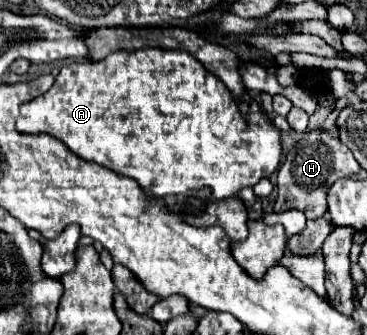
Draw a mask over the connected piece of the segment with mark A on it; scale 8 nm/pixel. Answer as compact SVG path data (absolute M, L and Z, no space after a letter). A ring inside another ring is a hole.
M139 49L133 53L117 51L117 53L107 55L103 61L85 61L85 63L71 63L71 65L61 67L59 75L55 77L55 83L51 85L51 89L47 93L21 105L17 129L19 131L47 131L49 135L61 139L73 153L77 153L85 161L93 161L97 165L113 169L119 175L135 179L139 183L139 187L143 189L143 193L151 199L163 199L167 195L185 193L189 189L201 189L205 185L215 189L217 199L225 199L225 197L237 195L243 187L253 187L261 177L269 177L277 169L279 159L281 159L279 129L271 121L267 121L265 113L261 111L261 105L249 93L243 95L243 99L251 103L249 108L251 113L247 113L247 115L241 115L241 111L237 109L237 103L233 101L231 91L223 85L223 81L219 81L219 77L215 77L211 71L207 71L191 53L163 51L163 49Z

